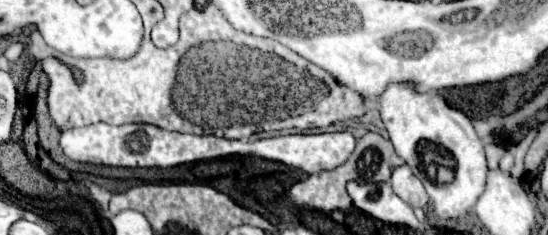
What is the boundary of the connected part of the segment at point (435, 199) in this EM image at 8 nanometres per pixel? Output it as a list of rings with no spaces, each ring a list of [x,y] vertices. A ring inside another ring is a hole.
[[[414,82],[388,84],[380,94],[380,116],[390,134],[396,154],[412,168],[416,178],[424,184],[434,212],[440,218],[458,218],[470,212],[484,192],[486,158],[484,146],[478,138],[470,118],[452,106],[436,92],[420,92]],[[438,168],[450,168],[452,178],[438,178]]]

